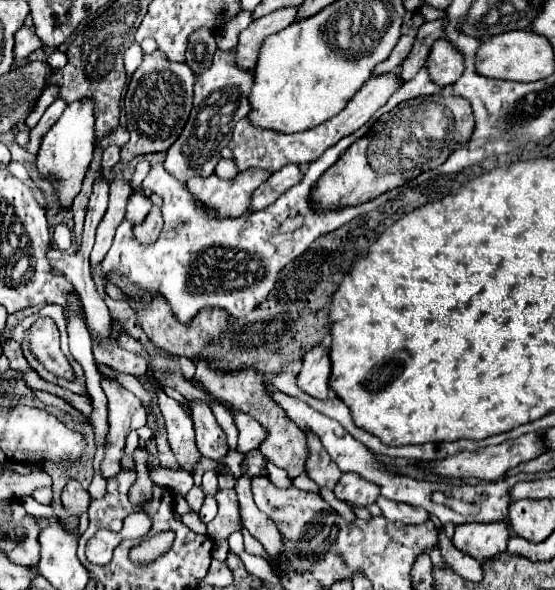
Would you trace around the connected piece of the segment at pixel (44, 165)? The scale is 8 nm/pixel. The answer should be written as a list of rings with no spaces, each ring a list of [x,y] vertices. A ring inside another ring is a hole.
[[[92,101],[68,103],[62,117],[44,135],[44,141],[42,141],[38,157],[36,157],[40,173],[52,175],[54,179],[58,179],[56,189],[60,193],[64,207],[70,207],[74,197],[78,195],[86,169],[92,161],[92,153],[94,153],[94,105],[92,105]]]

